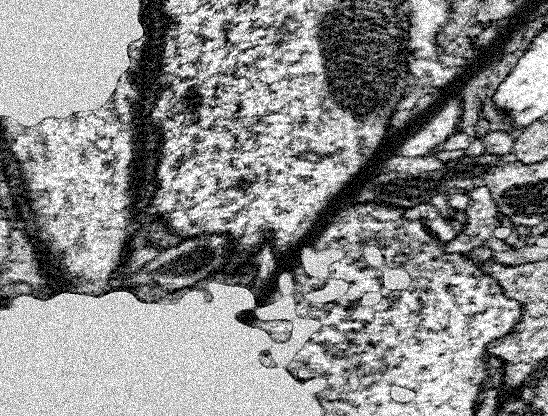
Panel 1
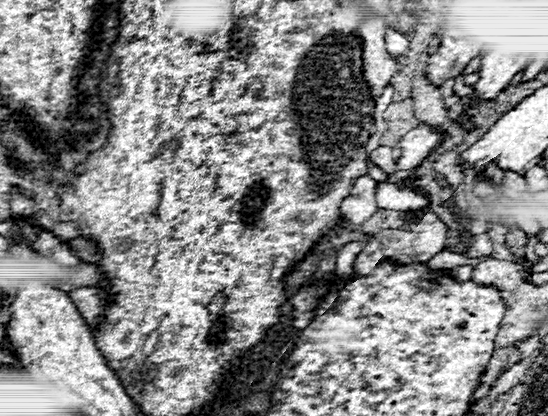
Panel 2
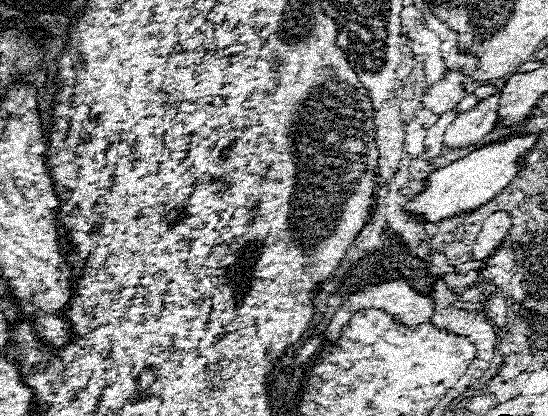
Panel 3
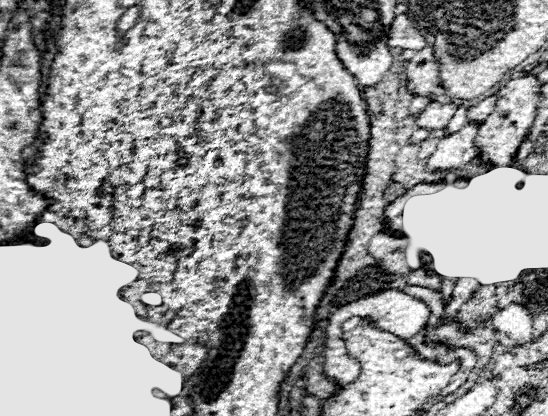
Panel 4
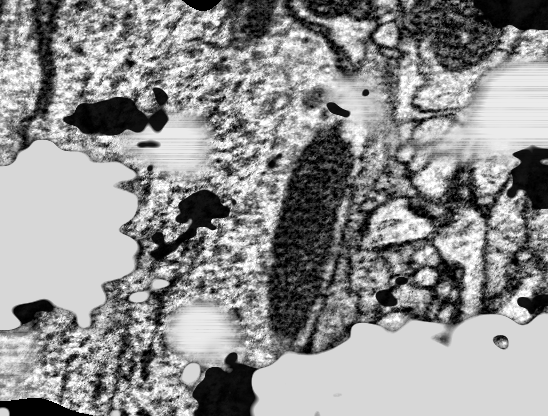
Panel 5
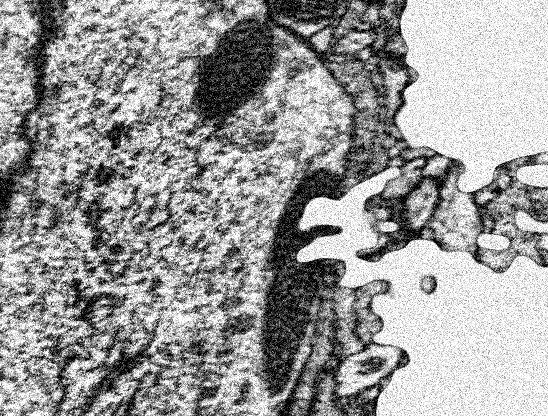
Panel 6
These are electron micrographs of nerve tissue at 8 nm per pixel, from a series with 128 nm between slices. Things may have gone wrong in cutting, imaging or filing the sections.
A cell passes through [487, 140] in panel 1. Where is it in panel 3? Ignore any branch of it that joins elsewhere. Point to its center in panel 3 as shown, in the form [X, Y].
[497, 227]

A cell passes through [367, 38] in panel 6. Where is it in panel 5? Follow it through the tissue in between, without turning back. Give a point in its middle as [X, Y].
[389, 35]

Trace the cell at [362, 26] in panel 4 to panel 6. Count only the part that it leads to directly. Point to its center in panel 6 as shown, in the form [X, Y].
[307, 3]

